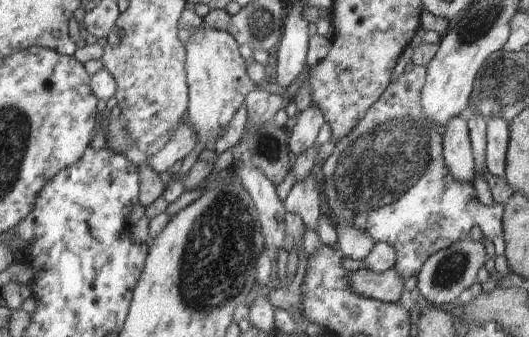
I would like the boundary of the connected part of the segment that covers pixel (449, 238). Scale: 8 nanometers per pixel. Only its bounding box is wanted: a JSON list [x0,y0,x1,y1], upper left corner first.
[319,65,505,280]

